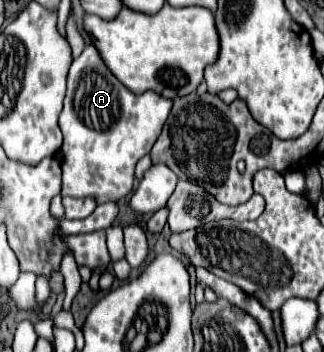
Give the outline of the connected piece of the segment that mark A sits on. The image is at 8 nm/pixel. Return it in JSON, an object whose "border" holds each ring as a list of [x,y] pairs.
{"border":[[[86,45],[82,55],[70,65],[68,91],[60,113],[60,129],[64,133],[60,195],[92,197],[98,205],[108,201],[118,203],[126,197],[134,185],[134,165],[150,153],[168,113],[168,99],[152,91],[134,95],[106,71],[106,65],[98,59],[98,51]]]}

